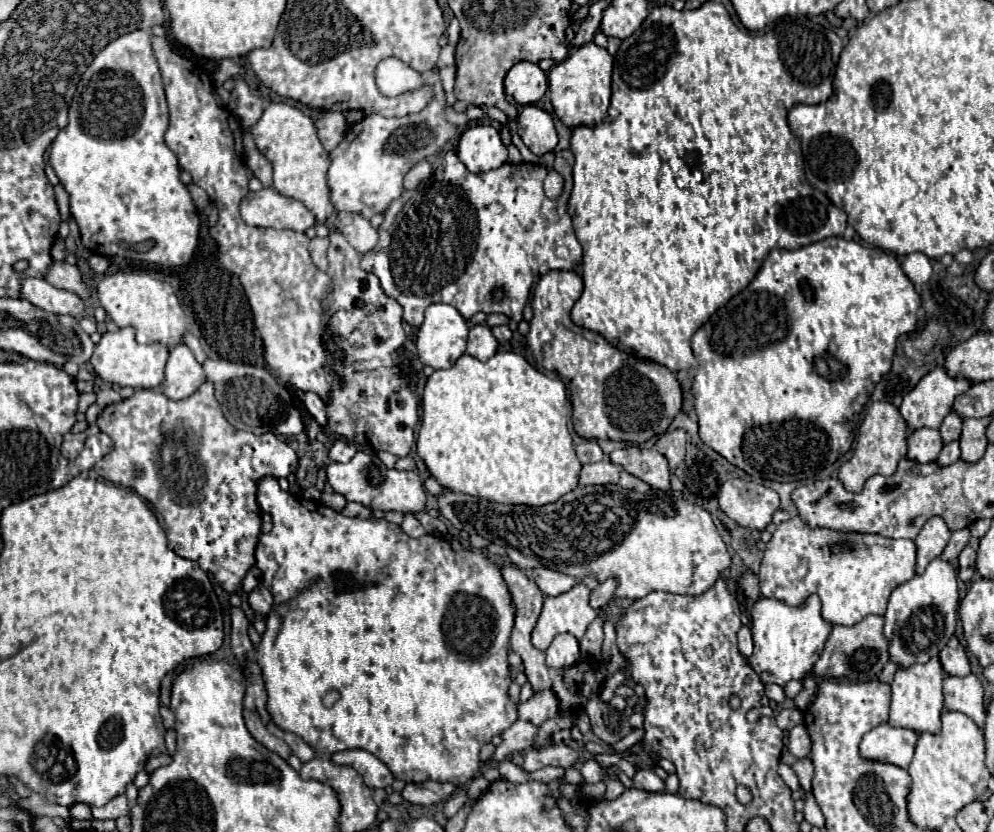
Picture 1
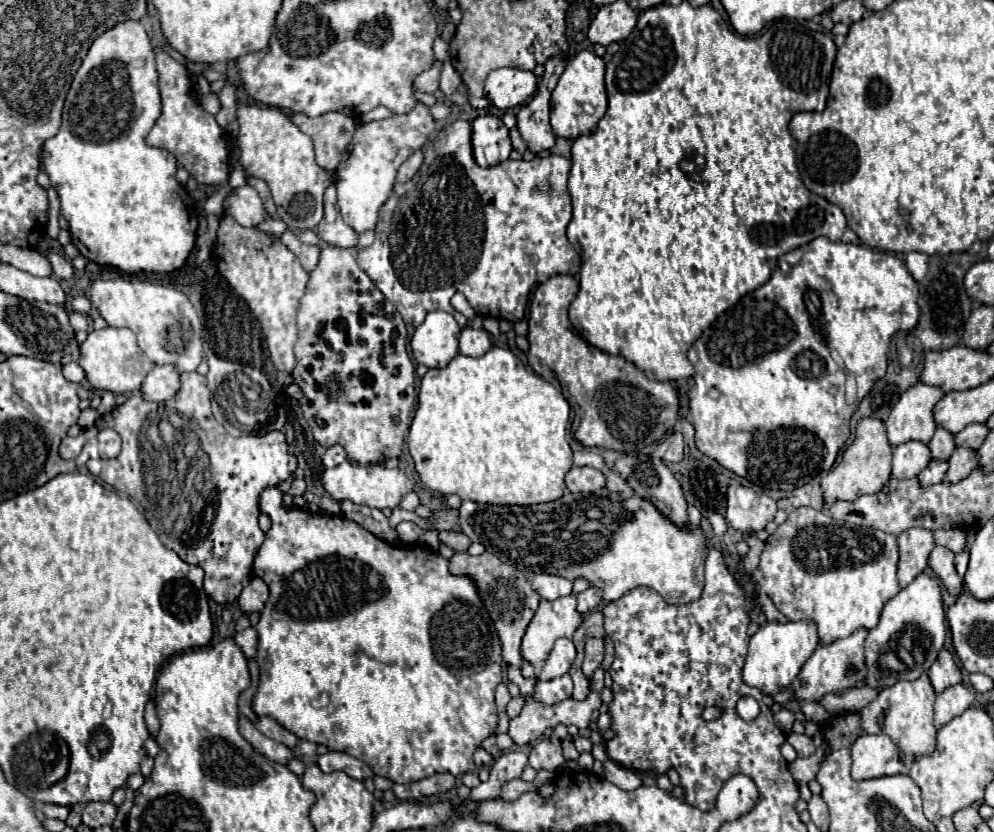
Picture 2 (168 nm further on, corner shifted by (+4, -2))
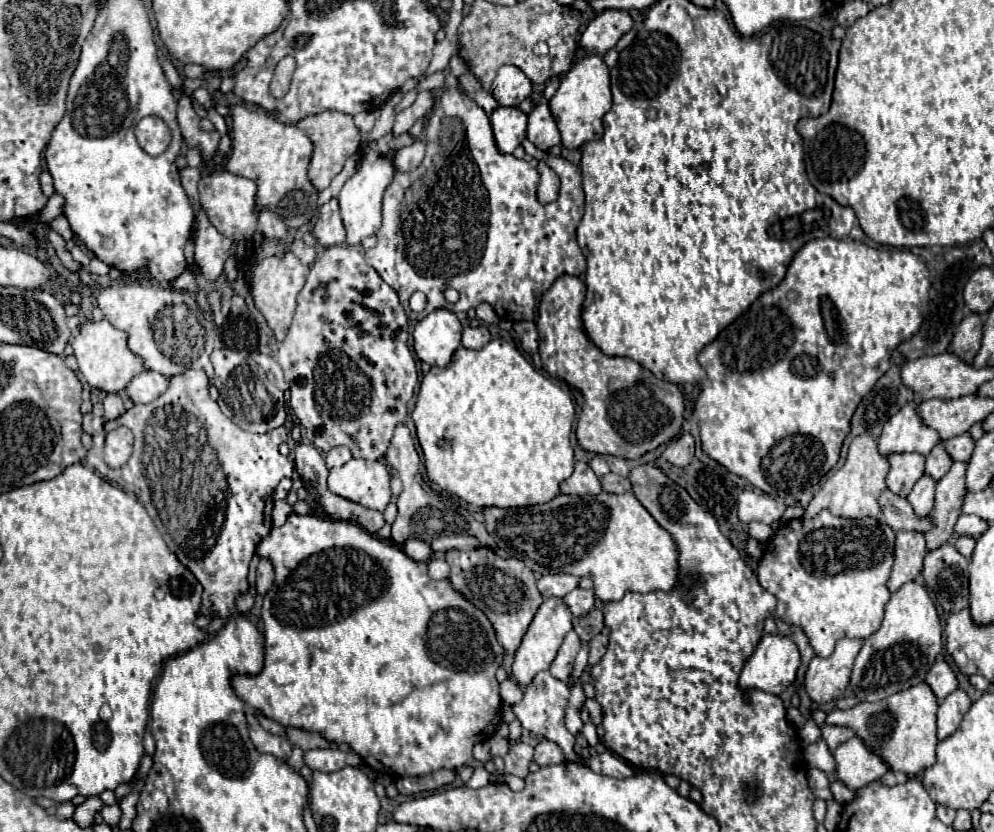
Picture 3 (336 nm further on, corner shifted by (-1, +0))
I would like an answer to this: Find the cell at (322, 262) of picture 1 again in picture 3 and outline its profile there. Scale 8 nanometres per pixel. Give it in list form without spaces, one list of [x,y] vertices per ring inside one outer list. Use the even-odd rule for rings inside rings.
[[[295,238],[291,244],[289,244],[289,250],[303,262],[303,264],[311,264],[315,260],[315,248],[313,246],[307,246],[303,240]]]

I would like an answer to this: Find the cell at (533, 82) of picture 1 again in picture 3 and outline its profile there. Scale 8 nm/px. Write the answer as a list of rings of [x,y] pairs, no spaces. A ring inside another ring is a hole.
[[[501,66],[491,84],[499,106],[519,106],[531,94],[531,80],[517,66]]]

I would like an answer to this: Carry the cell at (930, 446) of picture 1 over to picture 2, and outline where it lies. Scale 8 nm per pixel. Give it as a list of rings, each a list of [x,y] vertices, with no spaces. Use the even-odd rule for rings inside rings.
[[[922,442],[900,444],[894,448],[892,456],[894,456],[892,458],[892,478],[898,478],[898,480],[918,476],[932,460],[928,446]]]

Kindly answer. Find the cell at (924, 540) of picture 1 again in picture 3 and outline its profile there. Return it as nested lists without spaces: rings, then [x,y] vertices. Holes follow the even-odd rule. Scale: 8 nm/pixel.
[[[897,532],[895,566],[887,582],[891,592],[899,590],[903,584],[915,580],[921,574],[925,554],[925,536],[921,532]]]

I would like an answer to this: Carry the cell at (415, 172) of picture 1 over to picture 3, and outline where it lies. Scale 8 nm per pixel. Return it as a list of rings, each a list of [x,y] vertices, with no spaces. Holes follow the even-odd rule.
[[[417,140],[413,146],[407,146],[407,148],[401,148],[395,158],[393,158],[393,164],[397,170],[401,172],[411,172],[415,170],[421,162],[423,162],[423,156],[425,156],[425,144],[421,140]]]

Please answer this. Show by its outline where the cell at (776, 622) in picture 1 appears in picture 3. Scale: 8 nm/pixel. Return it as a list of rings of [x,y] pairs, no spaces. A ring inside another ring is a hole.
[[[763,634],[755,652],[747,658],[747,662],[743,666],[739,686],[741,688],[757,688],[757,690],[779,696],[781,692],[785,692],[795,682],[795,674],[797,674],[799,664],[801,664],[801,656],[799,656],[797,644],[789,636]]]

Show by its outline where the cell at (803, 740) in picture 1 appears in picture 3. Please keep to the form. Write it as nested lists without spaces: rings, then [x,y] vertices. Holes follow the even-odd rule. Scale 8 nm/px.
[[[817,740],[805,748],[805,762],[811,768],[827,772],[827,776],[829,776],[829,772],[835,770],[835,758],[829,754],[827,744],[823,740]]]

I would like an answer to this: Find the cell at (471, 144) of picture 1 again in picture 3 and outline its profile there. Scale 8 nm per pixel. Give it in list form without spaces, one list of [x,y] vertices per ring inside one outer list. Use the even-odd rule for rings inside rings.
[[[495,108],[489,114],[495,144],[499,152],[513,154],[513,150],[521,144],[527,128],[527,116],[519,108]]]

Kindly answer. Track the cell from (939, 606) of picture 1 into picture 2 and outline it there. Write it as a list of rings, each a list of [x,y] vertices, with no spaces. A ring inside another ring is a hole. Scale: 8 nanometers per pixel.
[[[918,574],[912,584],[902,588],[894,598],[884,604],[878,626],[868,632],[868,638],[864,642],[864,684],[884,690],[902,680],[912,682],[928,672],[930,664],[936,660],[938,652],[944,646],[946,628],[948,626],[938,580],[928,574]]]

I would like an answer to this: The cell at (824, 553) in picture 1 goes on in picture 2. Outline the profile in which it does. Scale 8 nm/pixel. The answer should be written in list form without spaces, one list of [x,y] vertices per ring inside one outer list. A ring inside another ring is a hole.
[[[798,508],[790,512],[788,520],[768,536],[766,548],[760,556],[760,564],[754,570],[758,588],[774,606],[792,622],[810,620],[818,630],[818,644],[828,646],[834,640],[846,638],[858,628],[872,630],[878,624],[884,604],[900,592],[898,580],[898,544],[894,534],[886,534],[874,528],[862,528],[846,522],[836,522],[828,512],[814,508]]]

